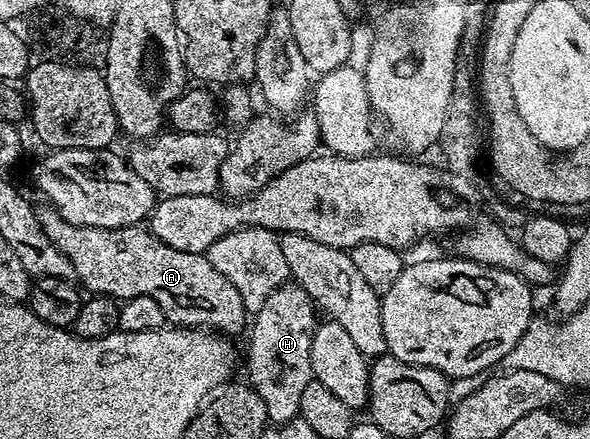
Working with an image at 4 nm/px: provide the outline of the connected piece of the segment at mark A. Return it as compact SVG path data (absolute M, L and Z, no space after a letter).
M50 206L39 209L46 238L70 258L74 277L89 293L111 297L117 302L145 296L162 306L169 325L203 328L217 334L245 331L246 313L242 294L214 266L207 255L186 254L166 246L144 226L134 228L91 228L66 222Z

